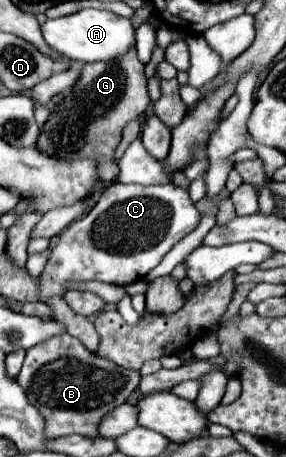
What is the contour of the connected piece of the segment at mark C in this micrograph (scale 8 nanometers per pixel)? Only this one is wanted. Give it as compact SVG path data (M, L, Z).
M112 183L104 189L100 201L92 207L88 215L74 221L68 229L62 231L58 247L52 251L50 261L40 277L40 295L54 297L64 295L64 281L104 281L104 283L132 283L142 279L148 271L152 271L162 257L188 233L192 233L200 223L200 213L188 197L188 191L176 187L172 183L160 187L140 187L140 185L124 185Z

